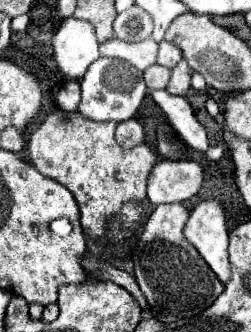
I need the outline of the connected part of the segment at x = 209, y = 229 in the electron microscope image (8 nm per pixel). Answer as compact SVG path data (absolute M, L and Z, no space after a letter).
M216 198L202 200L190 214L184 228L186 240L200 252L208 266L216 272L222 282L228 282L228 228L224 208Z

